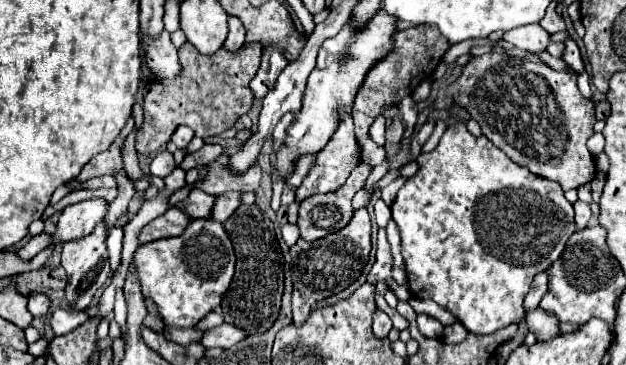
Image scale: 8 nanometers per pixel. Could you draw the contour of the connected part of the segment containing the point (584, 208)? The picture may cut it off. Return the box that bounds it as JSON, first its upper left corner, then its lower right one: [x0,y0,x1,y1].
[573,201,591,229]

